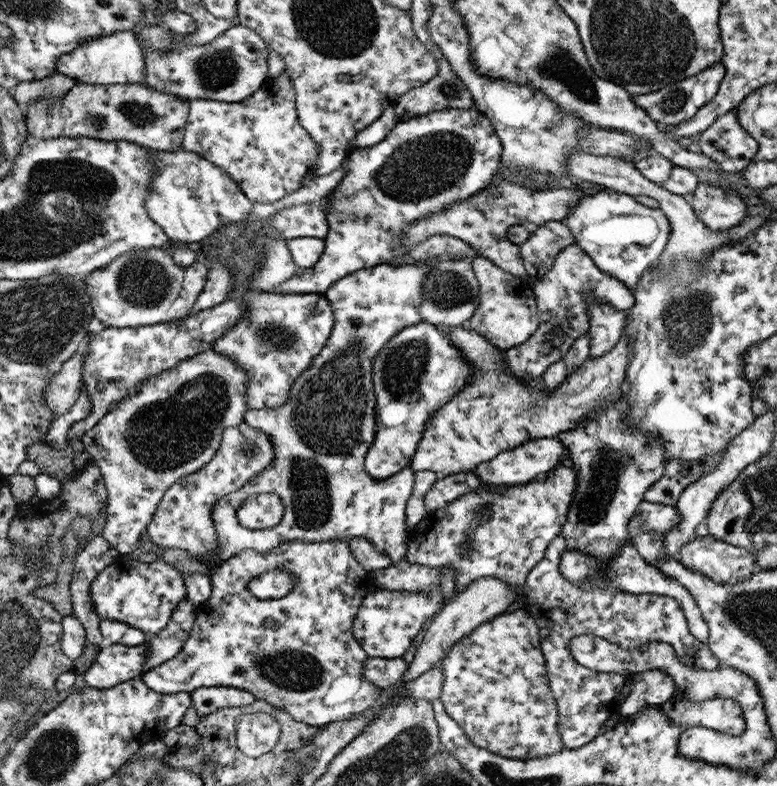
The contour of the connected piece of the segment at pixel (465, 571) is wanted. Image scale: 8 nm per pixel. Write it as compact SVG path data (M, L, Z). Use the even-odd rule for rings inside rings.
M561 463L552 469L548 479L544 481L530 481L523 485L502 485L502 487L494 487L492 492L488 492L488 489L470 492L450 502L450 505L445 508L429 512L427 519L422 519L413 528L404 560L410 561L410 564L418 563L429 568L448 566L456 569L456 572L452 574L456 577L456 592L446 598L442 606L446 605L454 595L464 591L474 579L486 576L496 577L508 585L518 585L522 588L530 570L544 558L550 542L560 534L563 524L566 524L567 515L575 498L576 486L578 481L576 481L574 467L568 463ZM488 504L491 504L490 520L480 524L478 522L479 508Z

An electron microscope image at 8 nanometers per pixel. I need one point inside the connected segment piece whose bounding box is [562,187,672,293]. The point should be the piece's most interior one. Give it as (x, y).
(625, 238)

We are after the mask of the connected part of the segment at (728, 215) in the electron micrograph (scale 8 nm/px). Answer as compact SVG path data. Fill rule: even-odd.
M700 182L688 197L696 216L714 231L738 226L747 216L747 206L738 197L722 187Z

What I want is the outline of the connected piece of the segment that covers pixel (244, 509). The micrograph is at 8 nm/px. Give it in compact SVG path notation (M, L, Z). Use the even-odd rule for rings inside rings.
M260 494L248 498L236 514L242 525L250 529L269 529L280 523L285 506L276 494Z

